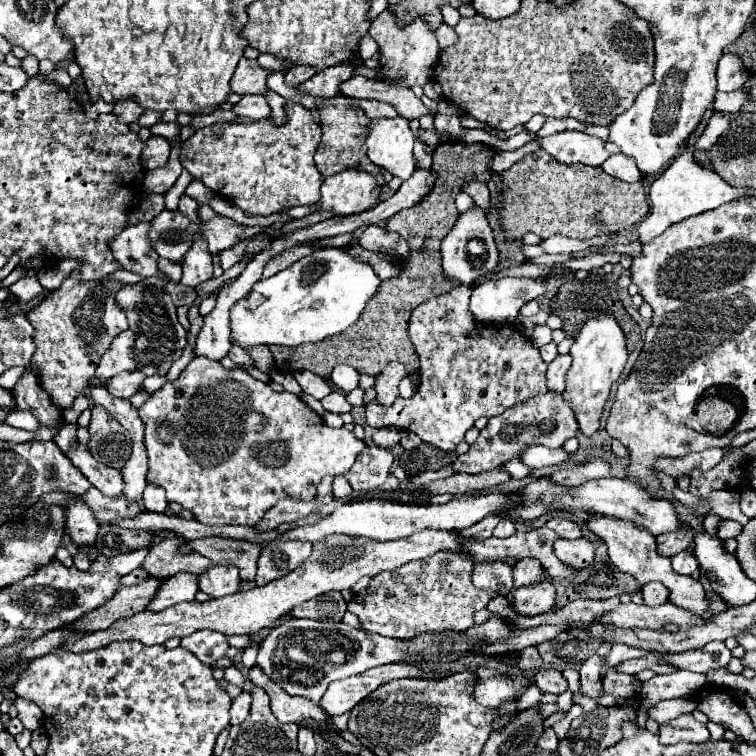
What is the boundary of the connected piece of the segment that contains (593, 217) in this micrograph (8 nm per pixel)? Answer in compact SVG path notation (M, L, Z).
M537 150L533 154L527 154L523 160L515 162L509 170L497 172L501 176L501 204L499 204L499 224L503 230L503 240L513 242L521 240L527 232L535 232L541 238L549 238L553 234L561 234L567 238L593 238L609 232L619 232L629 226L639 224L647 212L647 194L643 188L643 182L623 182L609 174L605 174L601 168L585 166L585 164L561 164L545 150Z

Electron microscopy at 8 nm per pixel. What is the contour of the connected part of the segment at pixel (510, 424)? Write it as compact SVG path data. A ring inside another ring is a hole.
M555 392L537 394L525 402L515 404L513 408L505 410L501 416L491 418L489 424L481 430L479 438L471 444L469 452L463 456L457 456L457 460L451 464L451 468L457 474L487 472L517 458L521 454L521 448L527 448L533 444L547 446L547 448L561 448L563 442L567 438L573 438L575 434L577 434L577 420L575 420L569 404L563 400L563 396L555 394Z

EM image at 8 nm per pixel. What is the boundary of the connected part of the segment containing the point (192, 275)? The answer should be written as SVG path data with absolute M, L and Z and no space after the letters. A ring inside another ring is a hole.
M201 238L195 240L191 250L185 254L181 266L183 266L181 284L185 284L185 286L195 288L213 276L213 260L211 260L205 240L201 240Z

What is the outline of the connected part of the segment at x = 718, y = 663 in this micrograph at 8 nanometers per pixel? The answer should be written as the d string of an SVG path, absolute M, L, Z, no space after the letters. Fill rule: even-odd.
M709 642L705 644L705 648L663 656L663 660L677 670L691 670L691 672L701 672L701 674L727 666L731 658L733 656L723 642Z

